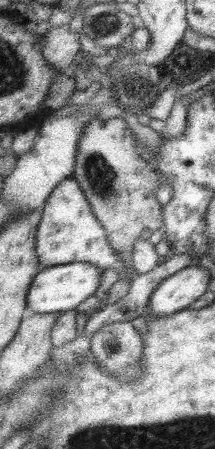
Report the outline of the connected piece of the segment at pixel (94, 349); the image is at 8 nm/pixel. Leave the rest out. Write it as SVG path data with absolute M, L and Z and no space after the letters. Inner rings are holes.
M132 321L101 326L90 338L90 350L95 360L120 381L132 381L142 373L142 337Z

